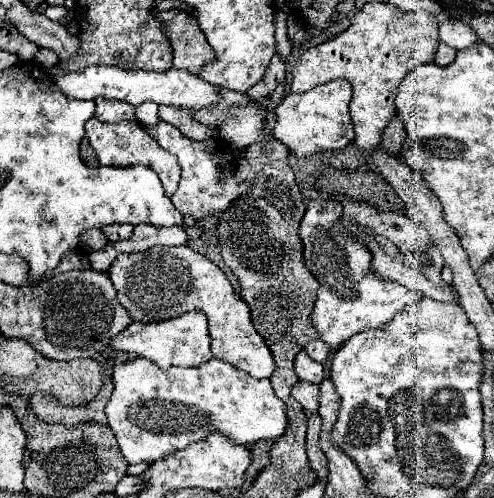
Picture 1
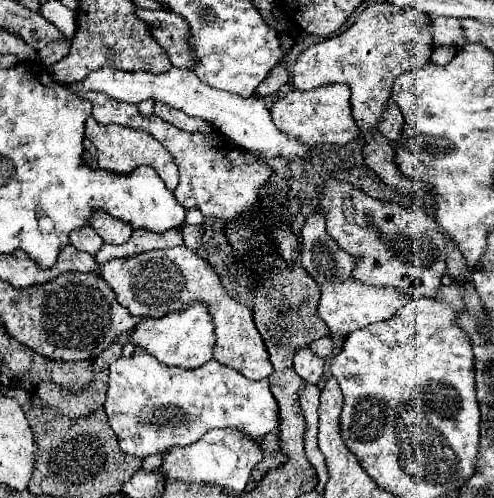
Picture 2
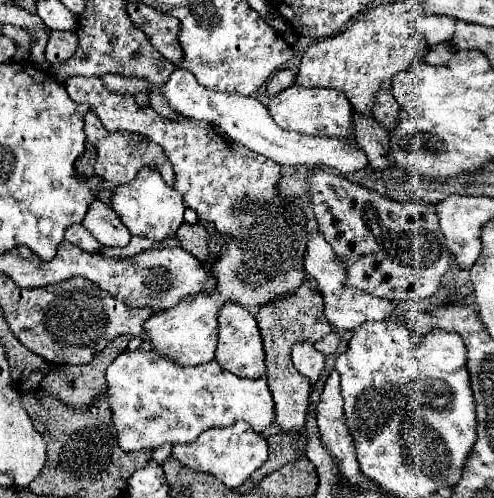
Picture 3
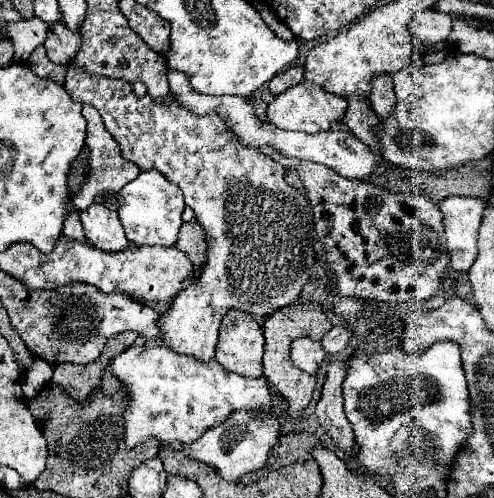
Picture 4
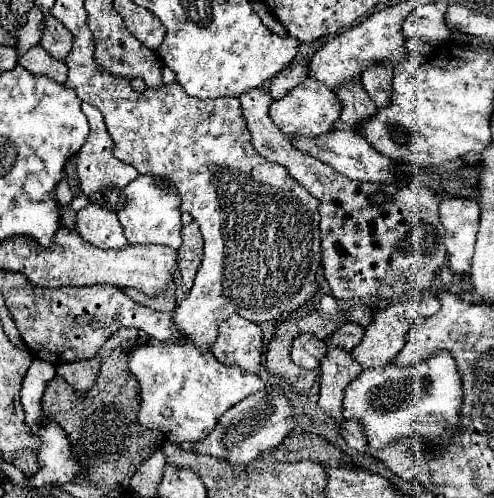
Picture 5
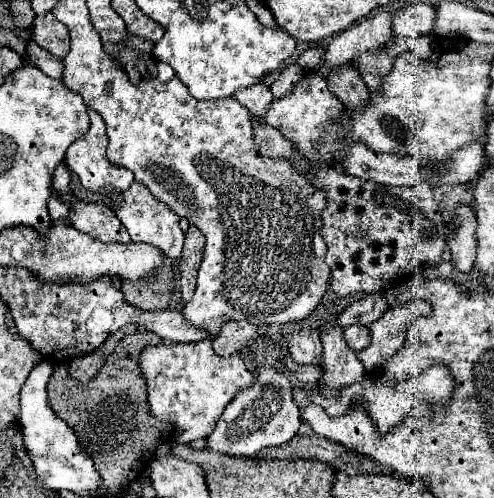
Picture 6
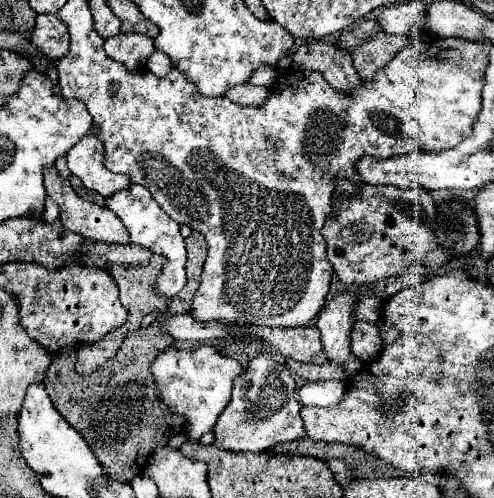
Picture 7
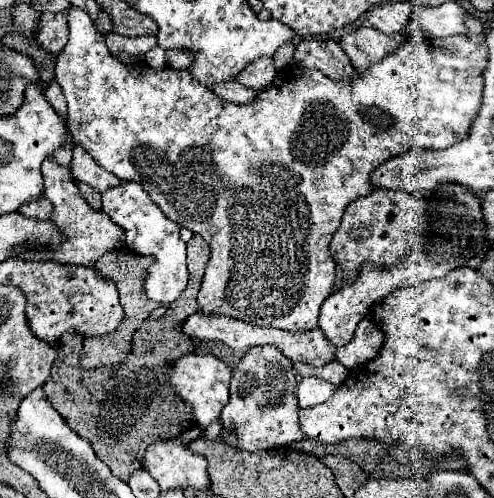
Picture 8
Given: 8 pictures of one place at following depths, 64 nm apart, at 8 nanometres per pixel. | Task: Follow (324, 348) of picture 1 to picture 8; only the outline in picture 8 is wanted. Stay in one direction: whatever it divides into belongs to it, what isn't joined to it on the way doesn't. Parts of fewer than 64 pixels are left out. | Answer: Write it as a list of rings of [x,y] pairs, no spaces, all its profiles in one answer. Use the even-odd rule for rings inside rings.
[[[368,318],[360,320],[354,332],[354,338],[350,344],[338,350],[336,358],[346,366],[346,368],[356,368],[360,364],[366,364],[368,360],[374,360],[382,348],[384,342],[384,332]]]

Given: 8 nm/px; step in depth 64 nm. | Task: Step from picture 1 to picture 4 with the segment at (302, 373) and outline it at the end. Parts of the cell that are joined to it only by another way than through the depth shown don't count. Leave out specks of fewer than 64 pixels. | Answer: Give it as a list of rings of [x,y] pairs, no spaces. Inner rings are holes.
[[[298,338],[292,342],[292,362],[296,368],[304,370],[306,374],[316,376],[324,358],[326,352],[320,348],[320,342],[310,338]]]

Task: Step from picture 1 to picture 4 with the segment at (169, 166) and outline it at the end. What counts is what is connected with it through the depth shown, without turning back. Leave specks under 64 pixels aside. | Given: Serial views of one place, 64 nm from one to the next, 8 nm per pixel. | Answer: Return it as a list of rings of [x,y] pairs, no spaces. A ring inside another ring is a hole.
[[[84,104],[82,114],[84,114],[86,122],[88,122],[86,146],[90,148],[90,172],[88,172],[88,180],[84,182],[82,190],[76,194],[74,204],[76,204],[76,208],[82,208],[82,210],[84,210],[84,208],[88,208],[88,206],[94,202],[94,198],[96,198],[98,192],[124,188],[128,182],[132,182],[132,180],[138,176],[140,168],[138,168],[134,162],[124,160],[124,154],[122,154],[122,150],[120,150],[120,144],[116,142],[116,138],[114,138],[112,134],[108,134],[108,130],[104,128],[104,122],[102,122],[100,114],[96,112],[96,108]]]

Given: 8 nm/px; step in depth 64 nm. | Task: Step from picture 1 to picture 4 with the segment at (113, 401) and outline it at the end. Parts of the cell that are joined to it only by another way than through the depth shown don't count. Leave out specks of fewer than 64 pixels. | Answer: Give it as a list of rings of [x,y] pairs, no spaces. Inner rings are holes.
[[[130,346],[108,368],[126,394],[122,418],[126,430],[124,444],[128,448],[140,446],[148,438],[156,438],[162,444],[172,440],[188,444],[208,428],[224,424],[232,412],[248,410],[256,420],[264,420],[270,412],[270,392],[264,376],[244,378],[224,370],[216,360],[196,362],[164,346]]]

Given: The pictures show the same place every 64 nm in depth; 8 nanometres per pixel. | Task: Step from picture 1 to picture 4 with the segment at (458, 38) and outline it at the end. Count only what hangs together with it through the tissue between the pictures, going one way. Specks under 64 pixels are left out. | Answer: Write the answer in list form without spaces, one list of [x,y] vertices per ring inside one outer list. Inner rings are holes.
[[[424,10],[418,12],[410,20],[410,32],[416,36],[422,44],[434,46],[438,42],[446,42],[452,30],[452,20],[444,12],[434,12],[434,10]]]

